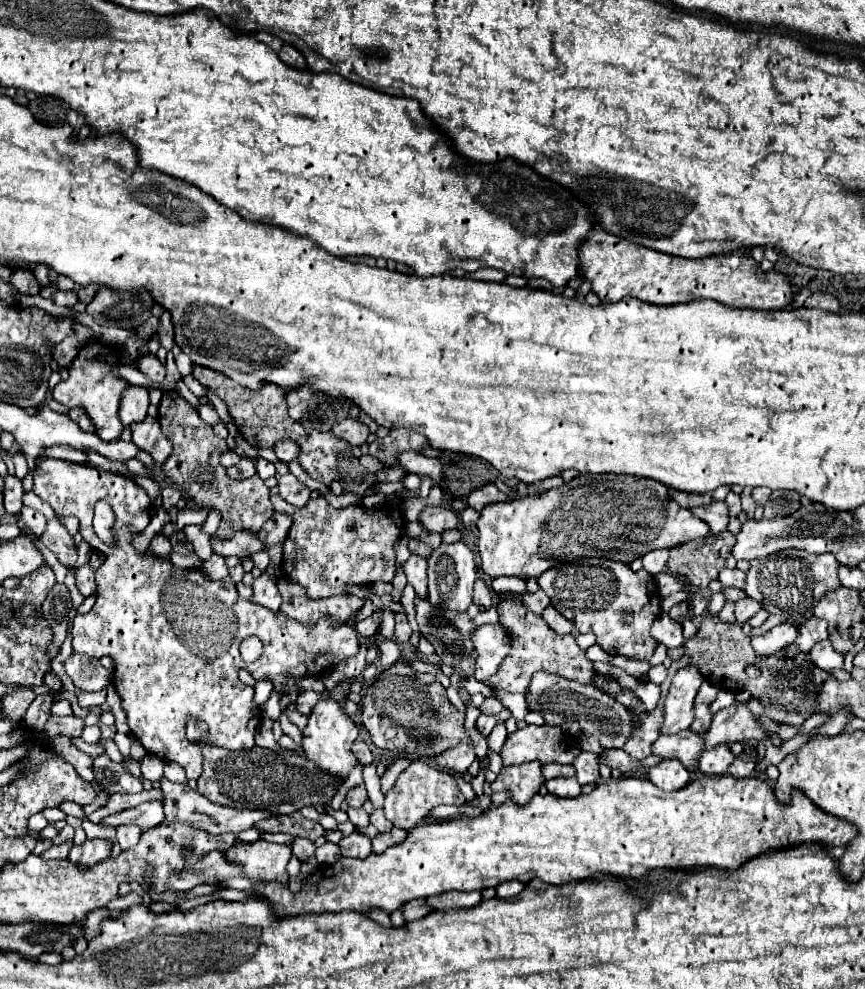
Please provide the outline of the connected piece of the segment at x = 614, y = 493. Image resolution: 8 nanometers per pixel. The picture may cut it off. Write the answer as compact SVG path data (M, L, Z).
M579 474L561 488L551 488L541 494L523 496L511 502L489 504L481 510L477 522L479 528L479 554L481 568L491 578L497 576L519 576L531 578L541 576L553 568L553 564L569 562L581 556L605 556L623 564L631 564L635 558L659 548L675 548L689 540L701 540L709 534L708 524L694 516L689 509L681 508L667 492L667 486L655 480L619 476L619 474Z

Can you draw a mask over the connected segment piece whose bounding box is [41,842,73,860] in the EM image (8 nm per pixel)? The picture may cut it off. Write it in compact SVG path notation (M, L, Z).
M67 842L67 844L61 844L61 846L51 846L47 852L43 852L41 856L45 860L51 860L51 858L57 858L57 860L63 860L69 856L69 848L73 848L73 842Z

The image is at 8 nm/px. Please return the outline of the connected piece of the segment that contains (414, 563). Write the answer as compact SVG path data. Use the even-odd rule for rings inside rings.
M411 556L405 564L403 564L407 582L415 588L415 594L419 598L427 598L427 560L421 556Z

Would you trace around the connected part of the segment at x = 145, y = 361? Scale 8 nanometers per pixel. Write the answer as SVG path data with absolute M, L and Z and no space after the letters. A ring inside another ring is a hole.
M147 354L139 360L139 370L153 382L161 384L165 380L165 366L159 362L155 354Z

